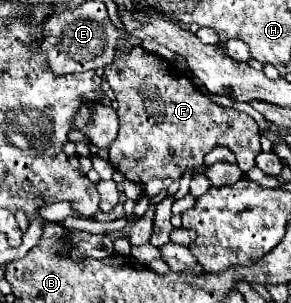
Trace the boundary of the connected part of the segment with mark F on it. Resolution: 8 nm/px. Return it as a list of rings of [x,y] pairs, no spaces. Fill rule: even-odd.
[[[119,38],[115,60],[105,68],[105,78],[119,102],[119,110],[117,110],[119,134],[109,146],[109,162],[113,164],[115,170],[119,170],[125,178],[133,180],[135,184],[143,186],[151,178],[179,180],[185,168],[199,168],[203,164],[205,154],[209,154],[217,146],[225,146],[231,152],[235,152],[237,166],[243,172],[255,168],[255,158],[261,152],[257,122],[243,112],[237,112],[233,108],[223,108],[211,102],[173,62],[149,54],[141,46],[133,46],[127,50],[125,38]]]

